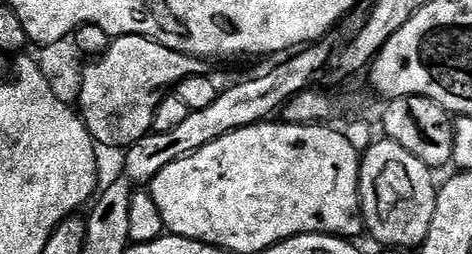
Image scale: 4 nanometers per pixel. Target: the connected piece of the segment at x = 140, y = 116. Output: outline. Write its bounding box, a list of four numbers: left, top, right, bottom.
[79,34,206,148]

